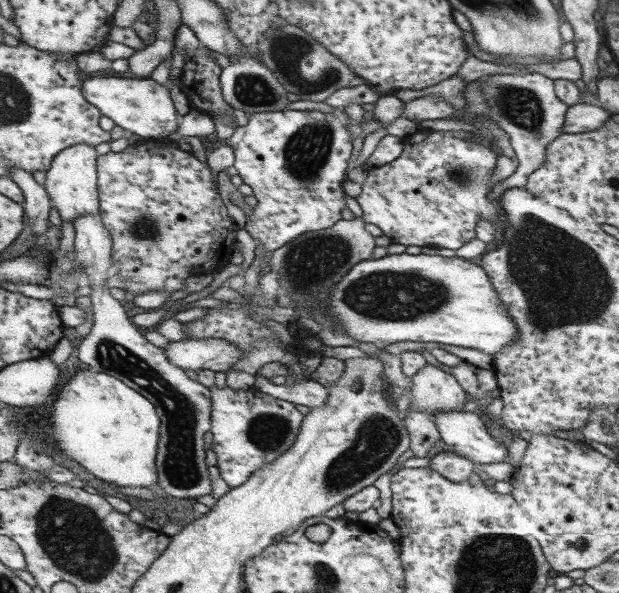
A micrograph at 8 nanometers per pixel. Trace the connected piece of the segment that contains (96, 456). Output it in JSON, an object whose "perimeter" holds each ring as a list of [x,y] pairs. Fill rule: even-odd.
{"perimeter":[[[83,369],[77,374],[77,378],[70,380],[61,392],[58,399],[52,405],[53,428],[49,434],[40,434],[44,439],[53,434],[59,448],[67,452],[67,456],[79,460],[79,466],[87,466],[93,474],[107,482],[117,482],[119,486],[153,486],[161,484],[158,468],[158,454],[162,441],[162,415],[158,406],[151,402],[142,391],[135,390],[130,383],[105,372],[93,369]]]}

